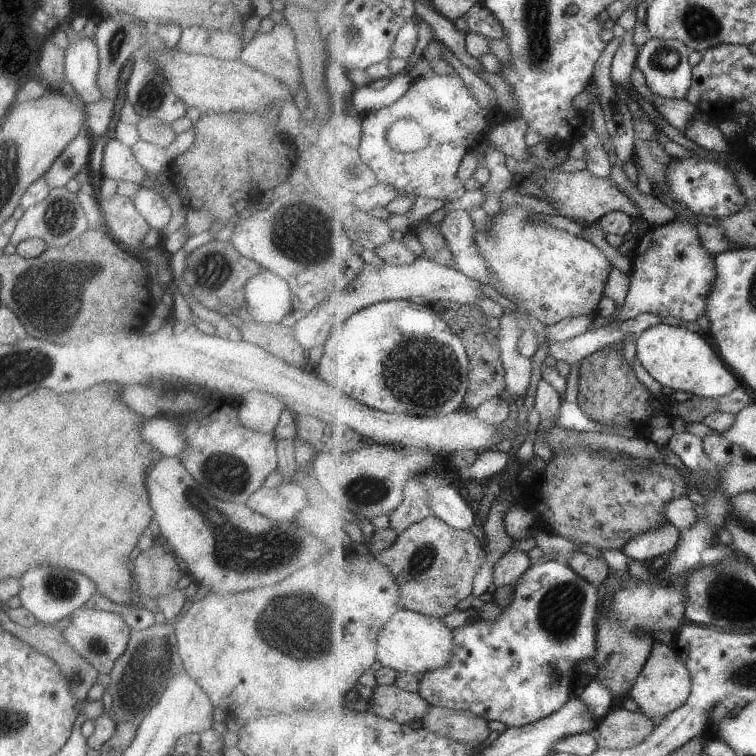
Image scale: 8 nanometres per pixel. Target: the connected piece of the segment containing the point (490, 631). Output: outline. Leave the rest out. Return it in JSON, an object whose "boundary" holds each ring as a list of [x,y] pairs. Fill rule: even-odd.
{"boundary":[[[552,560],[531,567],[519,578],[513,590],[511,602],[503,607],[495,620],[477,617],[455,629],[457,634],[453,636],[453,648],[457,648],[457,652],[447,666],[420,676],[420,695],[430,705],[455,711],[467,710],[485,720],[502,722],[506,727],[522,727],[545,720],[571,700],[581,677],[577,674],[577,668],[583,662],[594,663],[596,658],[602,588],[583,578],[568,564]]]}

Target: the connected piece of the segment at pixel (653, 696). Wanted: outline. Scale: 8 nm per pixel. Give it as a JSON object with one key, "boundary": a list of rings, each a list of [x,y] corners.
{"boundary":[[[656,640],[649,660],[645,663],[643,672],[628,696],[649,718],[658,721],[681,708],[689,700],[692,692],[693,678],[692,673],[689,672],[688,662],[669,644]]]}

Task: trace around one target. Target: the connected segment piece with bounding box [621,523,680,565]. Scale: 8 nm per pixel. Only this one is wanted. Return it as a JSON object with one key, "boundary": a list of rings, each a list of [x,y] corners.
{"boundary":[[[669,523],[661,528],[655,528],[653,532],[636,536],[621,552],[629,559],[649,565],[656,558],[673,552],[679,539],[680,530],[673,523]]]}

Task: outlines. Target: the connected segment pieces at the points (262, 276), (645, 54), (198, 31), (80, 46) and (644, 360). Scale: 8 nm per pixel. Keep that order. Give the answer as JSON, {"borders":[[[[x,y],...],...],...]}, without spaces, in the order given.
{"borders":[[[[261,270],[243,286],[243,315],[258,323],[279,323],[291,310],[287,283],[268,270]]],[[[648,37],[640,47],[637,67],[645,74],[645,84],[655,98],[681,100],[687,98],[693,84],[693,67],[689,62],[692,50],[681,40]]],[[[185,28],[176,49],[185,53],[212,56],[219,60],[237,60],[244,45],[233,32],[217,32],[205,28]]],[[[79,37],[79,40],[68,44],[64,52],[65,79],[84,105],[97,102],[101,98],[97,88],[97,52],[93,37]]],[[[657,323],[640,334],[635,356],[648,374],[663,387],[705,398],[719,398],[733,392],[741,382],[724,358],[705,339],[704,331],[691,332],[683,326]]]]}

